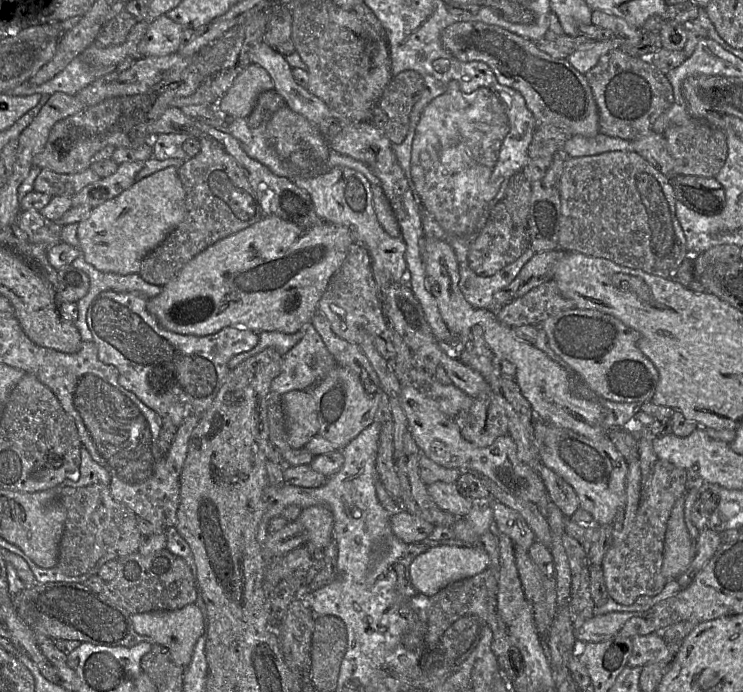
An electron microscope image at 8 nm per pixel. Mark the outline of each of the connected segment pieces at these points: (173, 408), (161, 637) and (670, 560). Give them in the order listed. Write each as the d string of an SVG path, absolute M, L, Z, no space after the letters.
M103 291L89 306L87 323L100 361L118 370L120 385L152 409L162 424L171 423L179 427L189 416L201 417L210 407L230 371L229 360L237 354L253 349L258 344L259 334L235 326L225 327L207 336L177 334L163 328L149 313L148 299L150 298L137 292Z
M195 604L185 606L175 611L151 611L132 615L134 630L143 636L148 636L154 642L169 650L171 660L186 668L192 659L197 640L204 633L204 618L200 608Z
M685 495L676 500L667 522L662 564L666 580L684 573L695 555L695 543L684 520L685 500Z

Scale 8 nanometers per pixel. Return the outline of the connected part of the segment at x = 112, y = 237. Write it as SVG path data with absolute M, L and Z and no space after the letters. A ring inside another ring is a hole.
M167 167L140 181L136 181L120 195L93 208L89 217L78 225L79 249L83 253L85 260L100 271L120 275L139 273L145 256L178 227L185 215L186 193L178 176L178 169L176 167Z

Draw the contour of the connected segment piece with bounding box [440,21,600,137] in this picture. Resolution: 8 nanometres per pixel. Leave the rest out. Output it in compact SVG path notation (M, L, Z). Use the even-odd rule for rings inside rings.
M460 21L453 23L442 31L440 39L444 49L451 53L458 60L463 62L482 61L486 63L492 69L500 84L520 92L526 101L528 109L533 113L537 121L537 125L554 125L564 129L570 136L593 137L600 133L598 108L587 78L584 74L580 73L576 68L574 68L567 59L554 58L547 53L539 50L535 42L519 36L513 32L510 32L500 26L486 24L483 22Z

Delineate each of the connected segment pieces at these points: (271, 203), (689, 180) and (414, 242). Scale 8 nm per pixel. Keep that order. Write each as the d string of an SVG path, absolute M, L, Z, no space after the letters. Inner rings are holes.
M199 118L193 119L196 127L207 135L216 139L225 149L225 151L231 155L242 168L252 190L257 196L263 216L275 215L285 221L291 222L298 227L305 229L310 229L323 222L323 220L318 217L314 210L310 195L303 189L296 186L293 180L275 175L266 166L257 160L250 158L243 150L239 141L231 134L218 130L215 127L204 123Z
M675 175L669 181L676 199L691 210L714 216L725 206L725 191L714 177Z
M264 41L252 47L249 57L251 63L258 64L269 73L274 83L274 91L284 99L286 105L295 113L306 118L318 129L331 151L366 164L379 179L379 185L390 203L400 227L401 237L406 244L406 282L419 301L436 340L441 345L450 345L454 339L456 340L456 337L449 331L441 317L436 299L430 291L429 280L425 271L423 260L425 234L422 221L404 171L397 162L392 150L392 143L387 138L384 130L375 128L369 121L354 122L348 119L330 108L307 89L298 85L293 78L292 68L285 57Z

